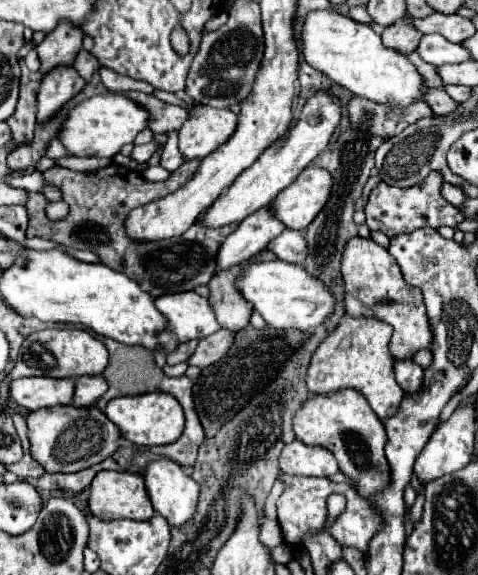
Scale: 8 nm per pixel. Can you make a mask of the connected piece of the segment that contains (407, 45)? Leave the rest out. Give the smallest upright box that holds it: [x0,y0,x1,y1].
[383,19,423,55]

